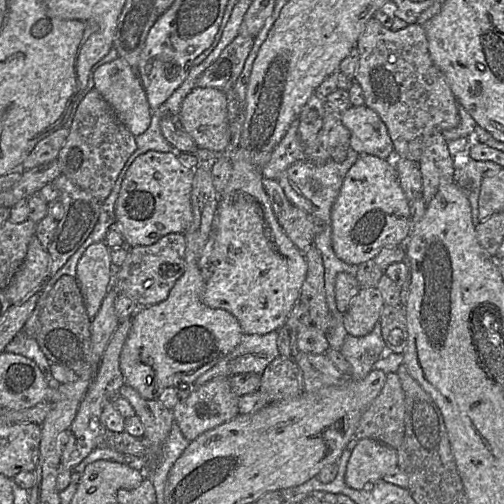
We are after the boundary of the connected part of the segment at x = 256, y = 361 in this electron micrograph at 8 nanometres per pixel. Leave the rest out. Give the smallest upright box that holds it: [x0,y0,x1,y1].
[189,331,279,390]

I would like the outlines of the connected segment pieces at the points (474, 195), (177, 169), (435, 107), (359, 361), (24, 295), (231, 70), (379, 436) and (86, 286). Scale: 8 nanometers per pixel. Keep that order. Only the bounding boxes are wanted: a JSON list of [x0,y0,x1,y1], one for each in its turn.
[[454,159,502,226],[115,151,194,247],[353,17,460,163],[340,320,388,380],[3,235,49,305],[196,34,254,90],[354,372,405,449],[75,241,114,319]]

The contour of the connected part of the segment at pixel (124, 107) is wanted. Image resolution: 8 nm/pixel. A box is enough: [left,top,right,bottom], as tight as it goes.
[93,57,152,136]

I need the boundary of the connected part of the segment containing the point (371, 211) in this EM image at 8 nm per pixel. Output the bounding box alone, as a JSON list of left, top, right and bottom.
[331,154,411,266]

